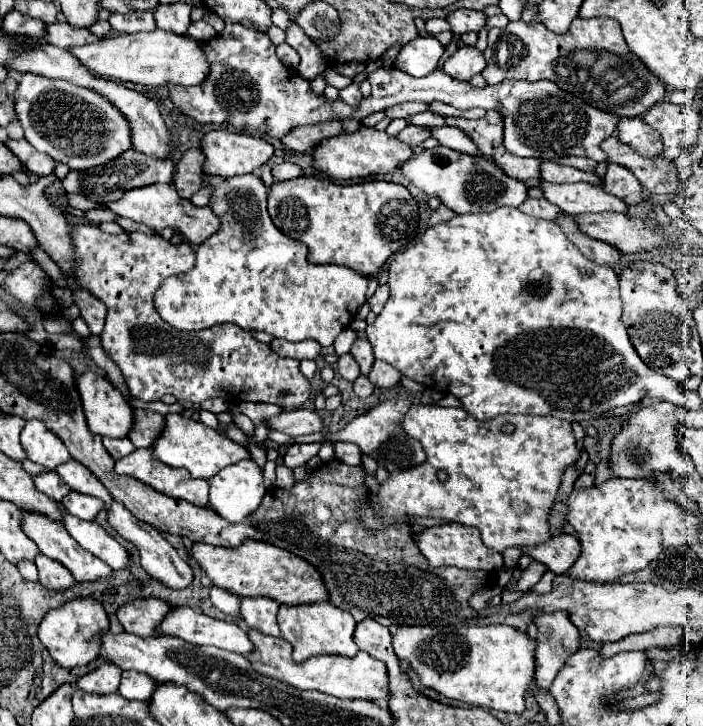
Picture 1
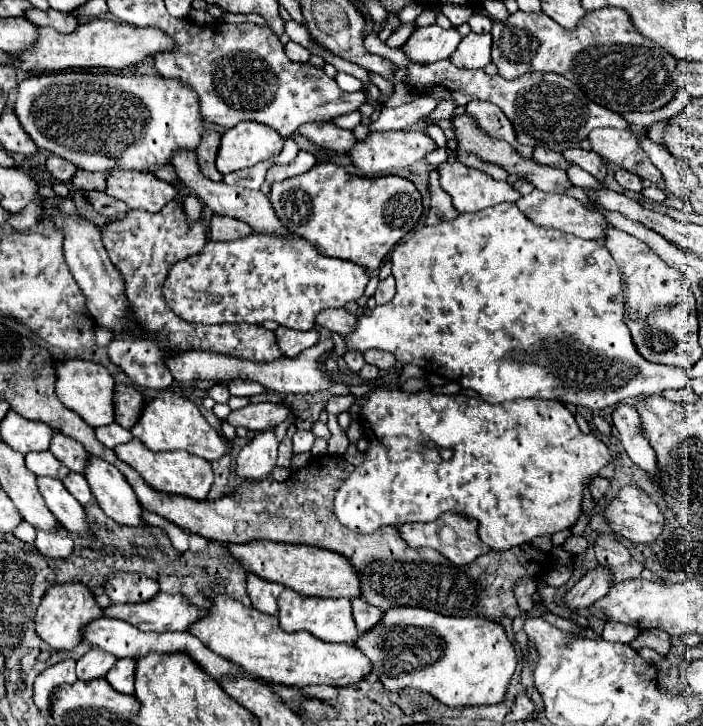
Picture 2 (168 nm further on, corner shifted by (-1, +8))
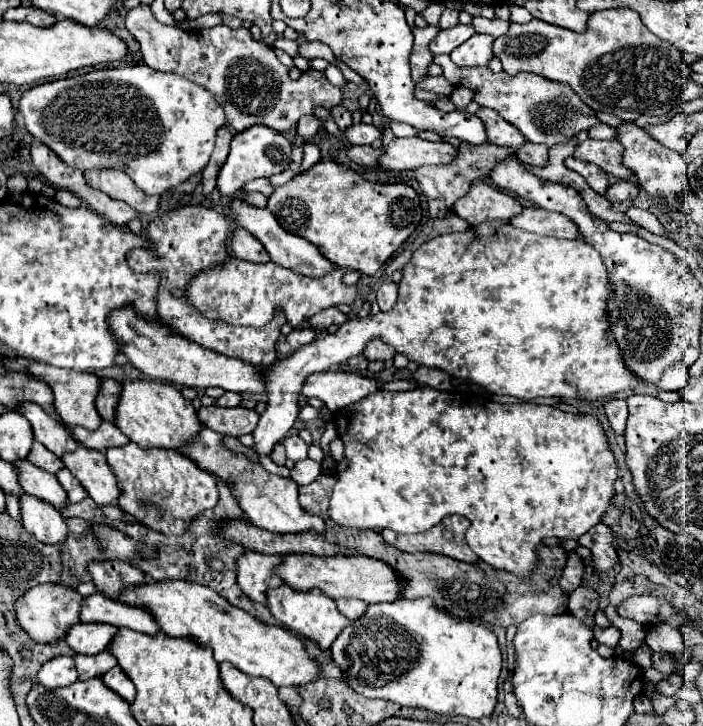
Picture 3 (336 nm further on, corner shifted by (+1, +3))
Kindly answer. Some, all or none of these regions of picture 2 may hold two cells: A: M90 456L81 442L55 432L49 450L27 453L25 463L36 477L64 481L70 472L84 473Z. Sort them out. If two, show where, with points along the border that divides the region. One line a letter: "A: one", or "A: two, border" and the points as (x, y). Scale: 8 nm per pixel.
A: two, border (48, 451), (59, 460), (70, 471)

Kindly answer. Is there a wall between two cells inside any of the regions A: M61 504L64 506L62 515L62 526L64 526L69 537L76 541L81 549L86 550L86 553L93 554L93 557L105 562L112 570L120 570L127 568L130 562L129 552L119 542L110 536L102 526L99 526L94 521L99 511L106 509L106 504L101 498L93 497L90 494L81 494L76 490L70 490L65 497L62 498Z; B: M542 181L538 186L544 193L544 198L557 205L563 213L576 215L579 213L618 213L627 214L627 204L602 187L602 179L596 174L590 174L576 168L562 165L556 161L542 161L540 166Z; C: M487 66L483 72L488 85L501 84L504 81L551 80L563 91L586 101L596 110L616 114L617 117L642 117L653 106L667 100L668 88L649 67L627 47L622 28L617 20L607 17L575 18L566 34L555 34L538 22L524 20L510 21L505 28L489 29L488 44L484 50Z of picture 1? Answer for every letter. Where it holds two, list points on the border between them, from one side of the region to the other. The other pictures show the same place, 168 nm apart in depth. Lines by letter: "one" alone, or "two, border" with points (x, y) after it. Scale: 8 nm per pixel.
A: two, border (64, 512), (70, 512), (85, 520), (93, 520)
B: two, border (542, 181), (554, 183), (588, 181), (600, 184)
C: one

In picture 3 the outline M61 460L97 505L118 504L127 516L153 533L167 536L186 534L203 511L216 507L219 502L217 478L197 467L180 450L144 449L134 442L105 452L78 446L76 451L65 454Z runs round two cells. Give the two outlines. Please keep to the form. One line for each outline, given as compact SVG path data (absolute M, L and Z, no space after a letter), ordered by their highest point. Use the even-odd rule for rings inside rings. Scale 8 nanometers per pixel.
M128 442L122 447L109 448L105 454L120 489L118 507L153 533L186 534L203 511L216 507L219 502L217 478L197 467L180 450L144 449L137 443Z
M78 446L61 460L97 505L117 504L120 489L105 452Z

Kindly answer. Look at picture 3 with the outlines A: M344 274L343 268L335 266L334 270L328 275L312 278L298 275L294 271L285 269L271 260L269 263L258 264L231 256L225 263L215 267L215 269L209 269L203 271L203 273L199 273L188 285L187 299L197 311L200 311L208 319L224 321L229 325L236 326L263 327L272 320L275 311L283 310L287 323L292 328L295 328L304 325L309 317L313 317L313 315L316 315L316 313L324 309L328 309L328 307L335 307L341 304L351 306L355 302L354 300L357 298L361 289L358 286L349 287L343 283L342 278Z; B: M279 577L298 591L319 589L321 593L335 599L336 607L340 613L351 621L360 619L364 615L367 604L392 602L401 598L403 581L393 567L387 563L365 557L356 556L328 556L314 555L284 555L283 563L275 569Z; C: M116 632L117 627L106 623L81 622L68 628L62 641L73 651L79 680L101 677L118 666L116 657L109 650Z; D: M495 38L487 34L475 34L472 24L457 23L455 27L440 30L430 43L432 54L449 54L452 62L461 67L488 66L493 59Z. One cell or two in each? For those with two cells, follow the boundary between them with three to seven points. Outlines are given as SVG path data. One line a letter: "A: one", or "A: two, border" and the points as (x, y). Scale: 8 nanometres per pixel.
A: one
B: two, border (335, 600), (341, 596), (354, 597), (359, 598), (366, 604)
C: two, border (108, 650), (101, 650), (95, 654), (76, 653), (74, 655)
D: two, border (475, 34), (461, 44), (448, 53)

